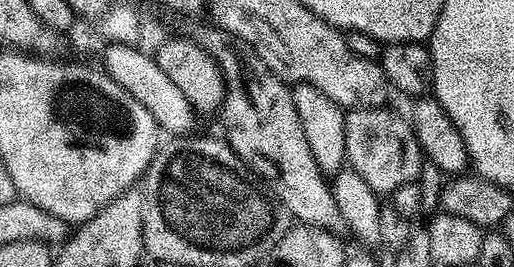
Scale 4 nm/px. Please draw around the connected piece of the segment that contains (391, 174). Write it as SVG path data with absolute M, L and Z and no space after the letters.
M390 108L377 110L351 110L346 119L346 162L379 196L390 196L401 186L419 181L424 155L415 129L409 121L397 118Z

